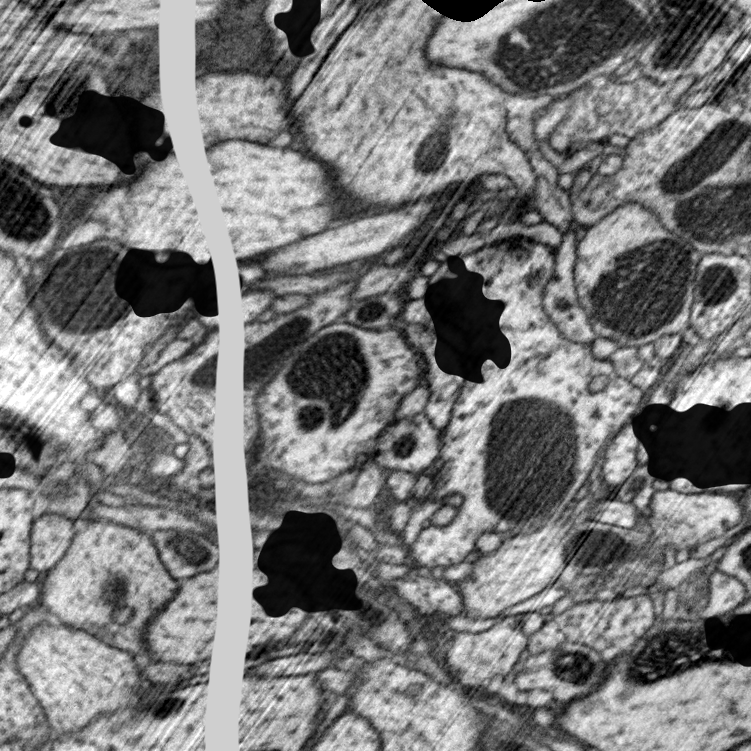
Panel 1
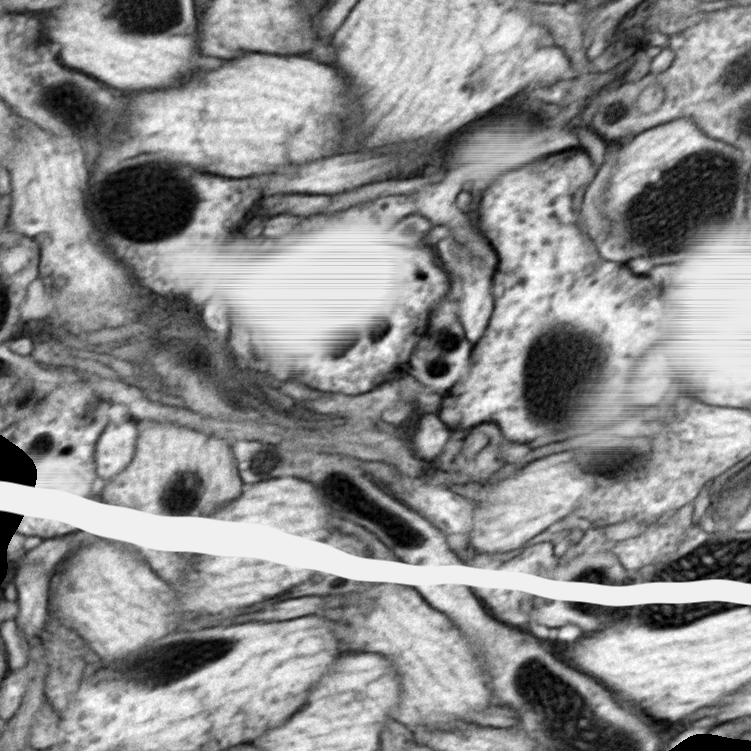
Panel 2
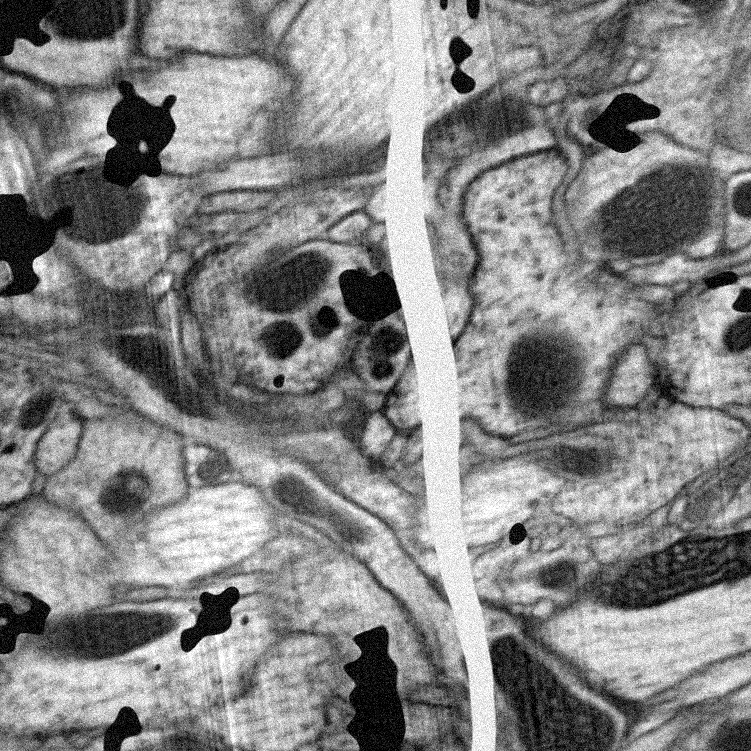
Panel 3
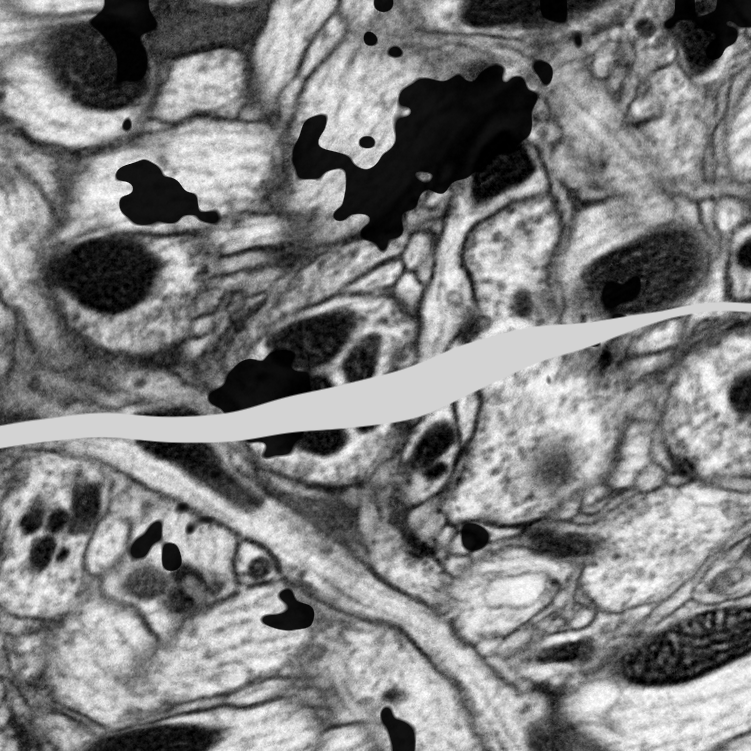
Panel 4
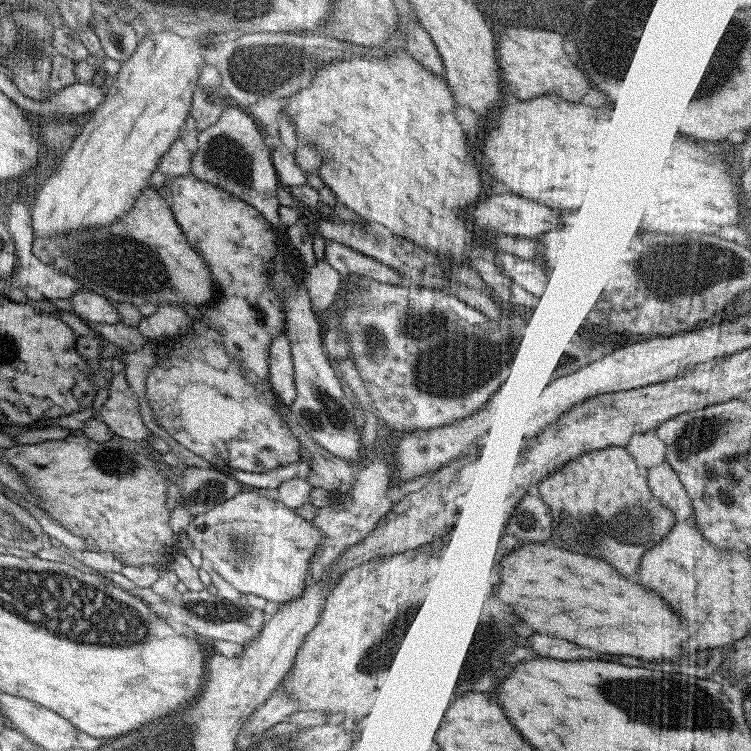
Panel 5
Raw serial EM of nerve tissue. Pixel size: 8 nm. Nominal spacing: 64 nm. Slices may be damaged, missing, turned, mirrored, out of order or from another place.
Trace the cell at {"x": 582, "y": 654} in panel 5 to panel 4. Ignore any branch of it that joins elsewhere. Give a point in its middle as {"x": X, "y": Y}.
{"x": 269, "y": 689}

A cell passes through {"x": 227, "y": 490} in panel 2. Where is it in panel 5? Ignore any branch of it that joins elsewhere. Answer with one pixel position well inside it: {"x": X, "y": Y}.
{"x": 582, "y": 495}

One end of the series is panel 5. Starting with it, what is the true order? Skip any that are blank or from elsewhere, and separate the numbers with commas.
5, 4, 3, 2, 1

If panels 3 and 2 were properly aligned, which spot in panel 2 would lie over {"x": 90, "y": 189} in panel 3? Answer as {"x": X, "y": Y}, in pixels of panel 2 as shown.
{"x": 138, "y": 188}

